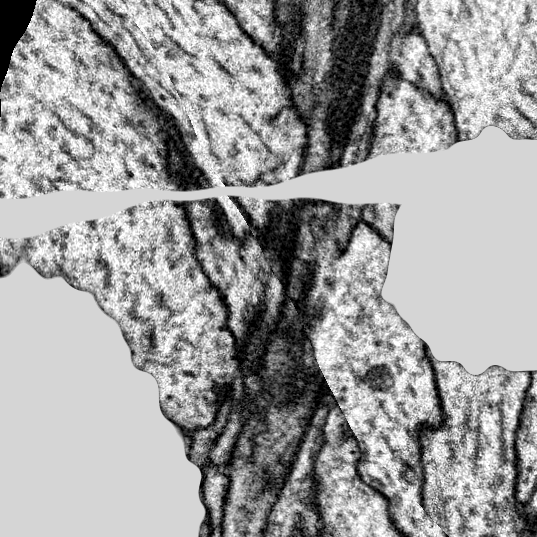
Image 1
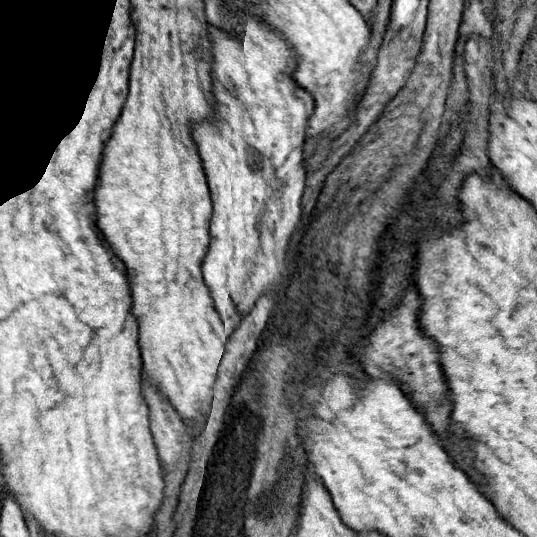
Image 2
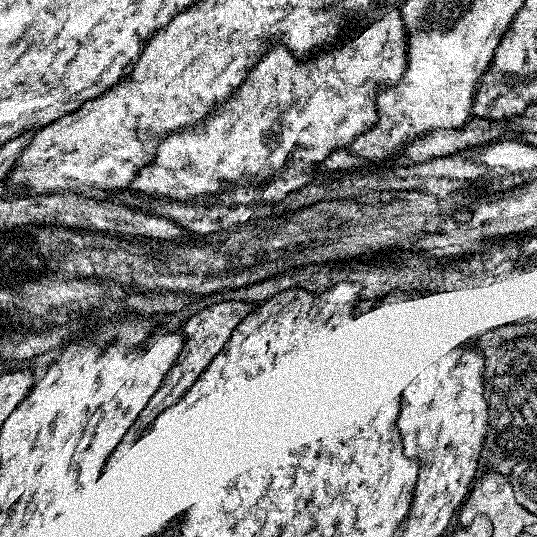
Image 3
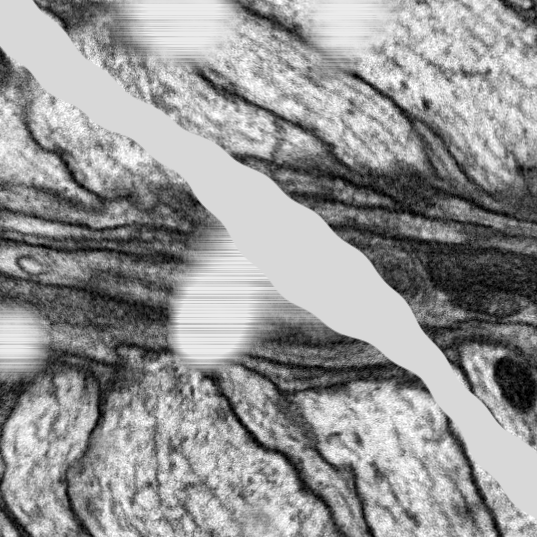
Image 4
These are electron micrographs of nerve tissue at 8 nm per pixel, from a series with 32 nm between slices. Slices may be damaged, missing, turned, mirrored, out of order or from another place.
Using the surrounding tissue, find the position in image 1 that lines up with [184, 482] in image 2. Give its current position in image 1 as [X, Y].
[400, 26]

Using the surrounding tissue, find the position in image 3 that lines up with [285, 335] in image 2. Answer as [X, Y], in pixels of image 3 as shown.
[154, 260]

